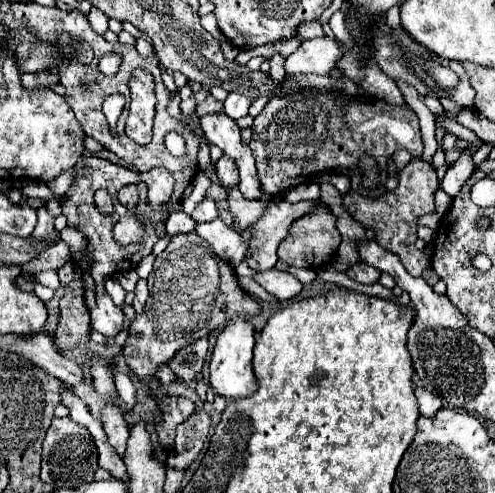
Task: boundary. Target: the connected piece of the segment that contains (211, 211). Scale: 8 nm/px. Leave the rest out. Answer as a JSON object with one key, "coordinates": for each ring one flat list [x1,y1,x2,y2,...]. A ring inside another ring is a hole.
{"coordinates":[[203,199,203,201,195,207,195,211,193,211,191,217,193,217,197,223,213,221,213,219,217,217,217,205,215,205,215,201,211,201,211,199]]}

